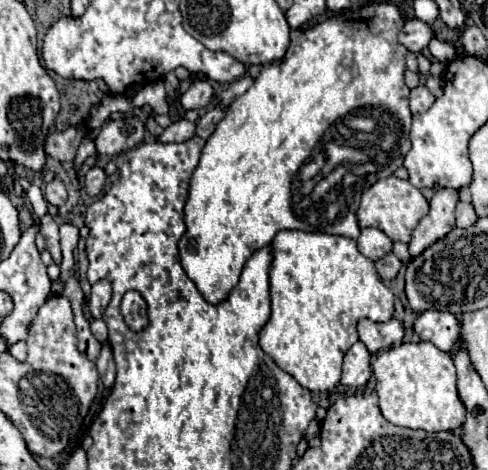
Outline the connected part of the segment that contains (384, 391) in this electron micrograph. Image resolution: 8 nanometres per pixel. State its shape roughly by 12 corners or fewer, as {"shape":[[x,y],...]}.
{"shape":[[430,342],[372,362],[382,416],[402,428],[458,430],[452,358]]}

